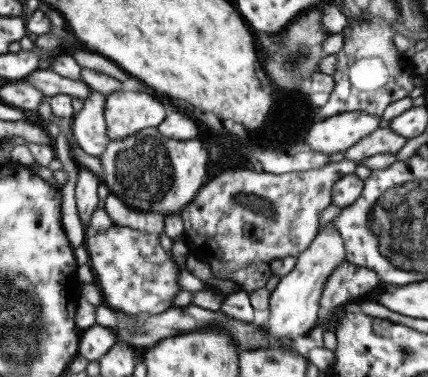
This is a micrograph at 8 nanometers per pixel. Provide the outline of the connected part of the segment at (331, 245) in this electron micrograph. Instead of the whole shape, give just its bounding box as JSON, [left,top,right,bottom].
[261,222,344,339]

